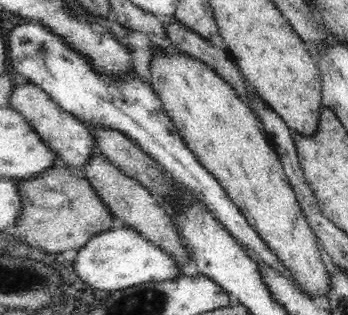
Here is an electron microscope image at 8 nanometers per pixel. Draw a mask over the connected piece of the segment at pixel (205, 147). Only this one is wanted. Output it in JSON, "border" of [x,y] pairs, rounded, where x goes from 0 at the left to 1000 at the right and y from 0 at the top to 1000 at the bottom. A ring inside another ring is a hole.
{"border":[[[477,57],[477,108],[491,137],[511,159],[526,159],[529,171],[517,184],[489,171],[454,171],[428,200],[425,254],[457,305],[471,356],[491,375],[506,416],[526,432],[529,454],[540,457],[540,473],[580,530],[618,556],[667,644],[707,683],[710,702],[753,746],[767,781],[802,810],[825,851],[836,851],[851,886],[845,902],[897,949],[914,940],[940,943],[948,927],[948,870],[914,794],[908,749],[871,683],[802,492],[753,419],[753,384],[713,327],[718,273],[690,235],[670,184],[652,159],[621,149],[601,127],[534,89],[509,57]]]}

